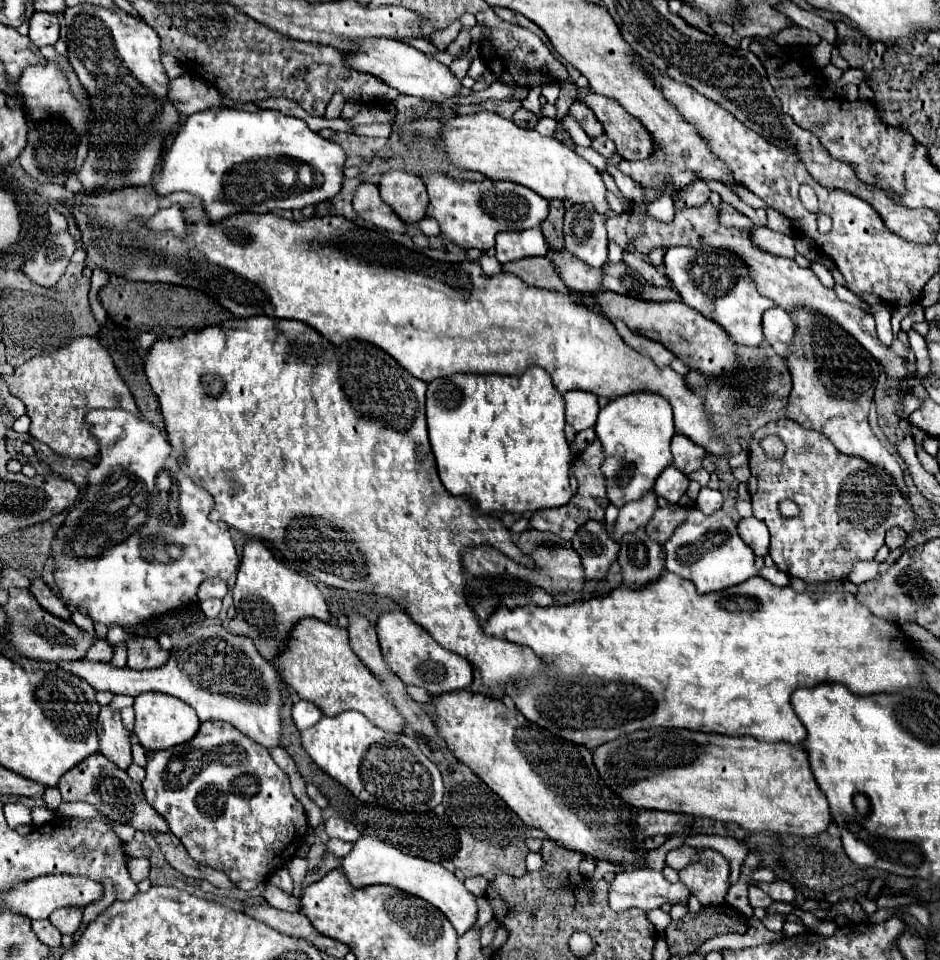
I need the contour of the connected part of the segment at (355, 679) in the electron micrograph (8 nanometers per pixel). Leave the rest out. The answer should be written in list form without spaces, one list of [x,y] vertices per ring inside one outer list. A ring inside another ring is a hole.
[[[312,618],[300,620],[292,630],[288,650],[284,650],[278,660],[278,668],[286,684],[296,690],[300,698],[316,702],[326,716],[336,716],[346,710],[358,710],[382,730],[396,734],[404,732],[404,718],[400,716],[400,712],[396,712],[386,686],[352,652],[348,644],[348,632],[344,628]]]

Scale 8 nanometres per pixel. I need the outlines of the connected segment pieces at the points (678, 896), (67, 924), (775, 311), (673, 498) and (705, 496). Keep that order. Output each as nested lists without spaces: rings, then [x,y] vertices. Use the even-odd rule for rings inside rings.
[[[630,868],[616,874],[610,884],[610,906],[616,912],[628,908],[654,910],[666,902],[686,902],[690,894],[692,892],[684,886],[684,882],[672,884],[662,876],[662,872],[650,868]]]
[[[66,906],[66,908],[60,908],[60,910],[54,910],[48,918],[62,934],[74,934],[78,928],[80,928],[80,920],[82,920],[82,908],[72,908],[72,906]]]
[[[774,306],[768,312],[764,312],[762,326],[764,326],[764,336],[772,344],[774,352],[786,358],[794,344],[794,336],[796,336],[796,324],[790,318],[790,314]]]
[[[668,466],[656,480],[654,492],[662,498],[666,498],[670,504],[678,504],[678,500],[684,496],[690,480],[686,474],[676,470],[674,466]]]
[[[702,488],[698,498],[696,498],[696,506],[704,512],[704,514],[712,514],[716,510],[722,508],[722,494],[720,490],[712,490],[712,488]]]

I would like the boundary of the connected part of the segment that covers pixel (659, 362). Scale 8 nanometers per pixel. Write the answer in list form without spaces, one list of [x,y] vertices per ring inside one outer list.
[[[614,320],[612,324],[616,326],[618,334],[622,336],[622,340],[624,340],[628,346],[632,346],[632,348],[638,350],[640,354],[652,358],[652,360],[656,362],[656,366],[664,368],[664,366],[670,366],[670,362],[674,360],[674,354],[672,354],[670,350],[666,350],[660,342],[648,340],[648,338],[644,338],[644,336],[640,336],[640,334],[628,330],[628,326],[626,326],[622,320]]]

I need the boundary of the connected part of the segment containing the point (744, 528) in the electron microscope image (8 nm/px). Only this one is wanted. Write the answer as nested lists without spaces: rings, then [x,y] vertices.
[[[754,516],[742,518],[738,522],[738,534],[752,548],[752,552],[756,556],[766,556],[768,554],[770,536],[768,536],[768,528],[760,520],[756,520]]]

